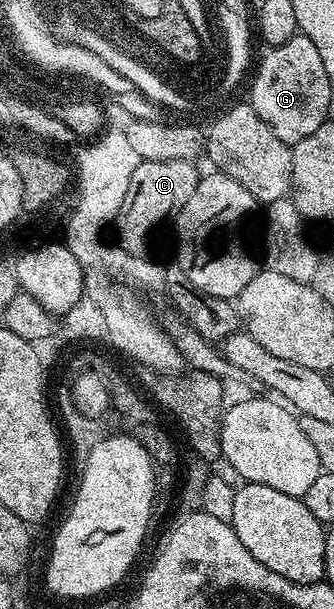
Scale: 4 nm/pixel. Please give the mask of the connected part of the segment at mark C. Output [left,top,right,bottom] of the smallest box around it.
[119,160,202,257]

